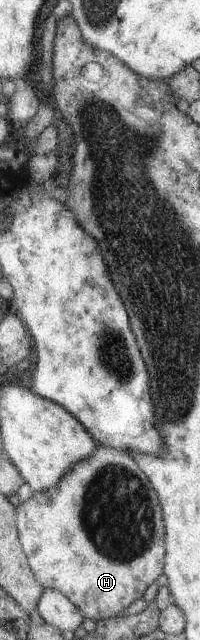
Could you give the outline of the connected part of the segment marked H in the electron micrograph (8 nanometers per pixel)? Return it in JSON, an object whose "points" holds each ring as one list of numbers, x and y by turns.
{"points":[[98,444,96,450,86,460,78,462,72,470,68,470,66,476,56,486,52,486,44,492,33,492,30,499,22,501,16,506,16,528,18,528,20,542,24,552,26,552,28,564,30,564,36,580,40,582,44,589,60,590,72,604,76,604,86,618,92,618,94,621,109,619,118,616,120,612,124,612,132,602,142,599,146,588,156,582,158,576,164,572,165,526,158,493,152,486,150,479,126,450,114,450,114,448]]}

